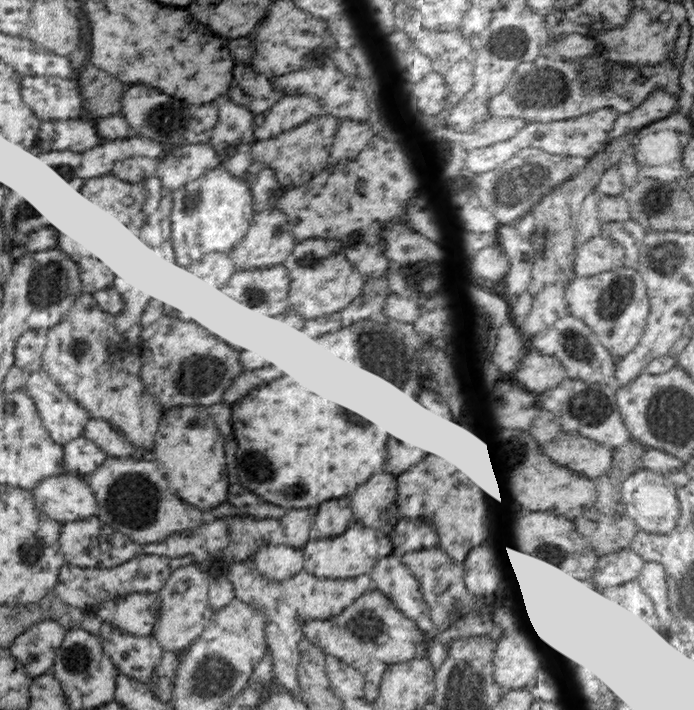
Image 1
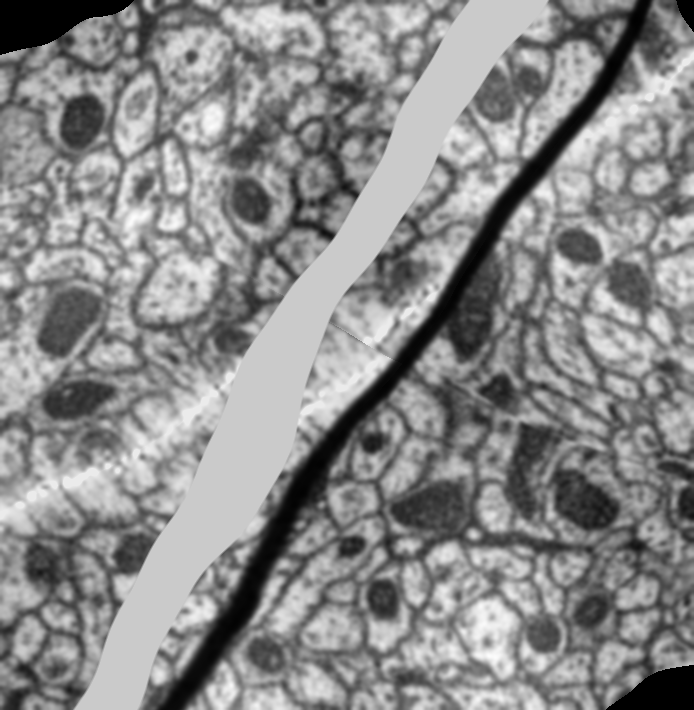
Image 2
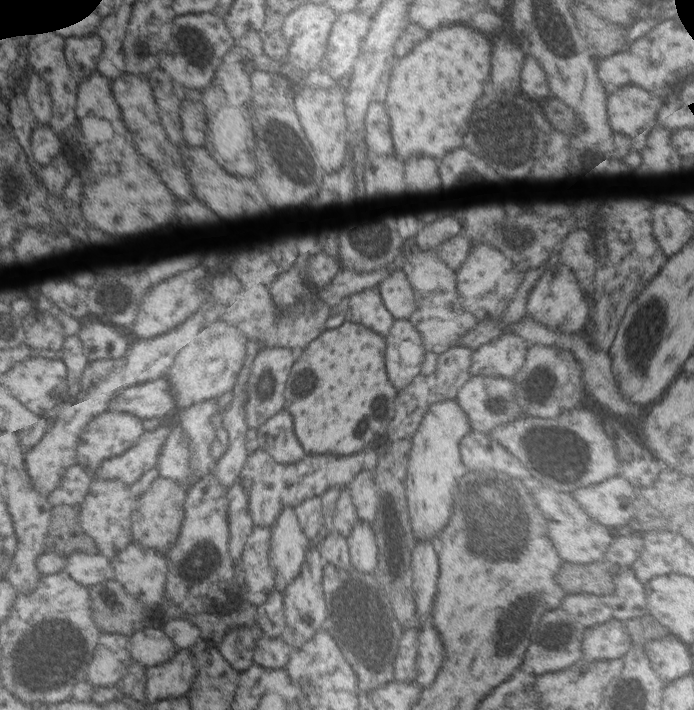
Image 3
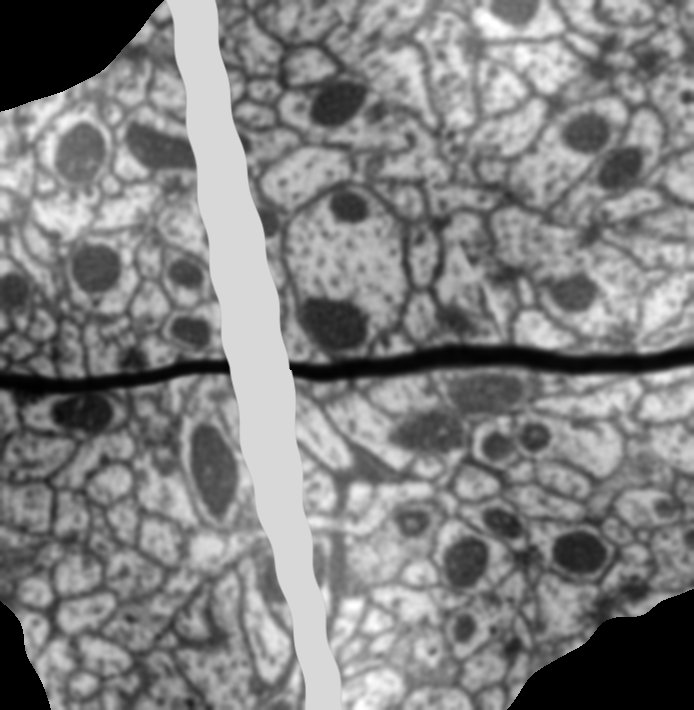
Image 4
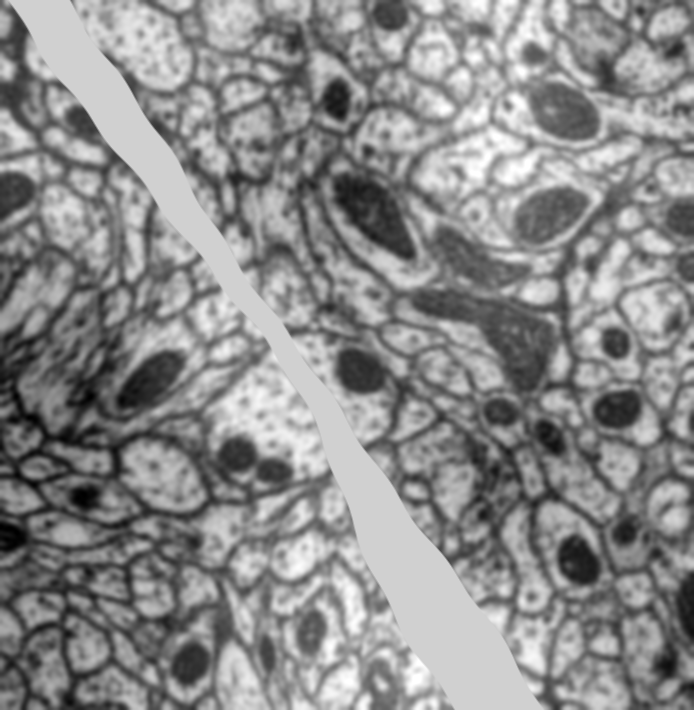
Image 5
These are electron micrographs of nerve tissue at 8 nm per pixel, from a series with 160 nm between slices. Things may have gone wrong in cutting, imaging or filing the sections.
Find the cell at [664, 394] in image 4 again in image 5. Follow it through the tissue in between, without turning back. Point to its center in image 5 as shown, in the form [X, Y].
[516, 531]

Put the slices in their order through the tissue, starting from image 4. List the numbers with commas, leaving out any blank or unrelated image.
4, 1, 5, 2, 3

